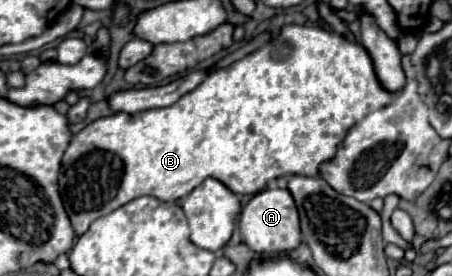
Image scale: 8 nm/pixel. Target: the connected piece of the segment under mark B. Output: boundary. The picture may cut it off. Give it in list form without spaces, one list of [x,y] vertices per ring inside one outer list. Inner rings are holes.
[[[286,25],[280,33],[278,39],[266,43],[264,47],[256,49],[254,53],[246,55],[240,61],[234,61],[232,65],[218,69],[214,73],[210,73],[206,77],[204,83],[200,83],[194,91],[186,93],[184,97],[180,97],[172,107],[164,107],[164,109],[148,109],[148,111],[140,111],[134,115],[128,113],[114,113],[110,117],[102,117],[92,121],[90,125],[86,125],[78,135],[72,137],[64,157],[62,157],[62,171],[60,171],[60,197],[64,201],[66,213],[72,221],[72,227],[76,231],[76,235],[84,233],[88,229],[88,225],[92,221],[96,221],[98,217],[104,217],[108,213],[112,213],[114,209],[126,205],[128,201],[142,197],[142,195],[154,195],[160,201],[176,201],[186,197],[194,187],[198,187],[206,177],[214,177],[218,181],[222,181],[230,191],[240,193],[240,195],[254,195],[258,191],[262,191],[266,187],[266,183],[270,179],[276,177],[284,177],[284,175],[308,175],[308,177],[320,177],[320,165],[330,161],[336,151],[338,145],[344,141],[346,133],[360,123],[368,113],[382,109],[384,105],[388,105],[394,99],[394,93],[386,91],[372,67],[372,59],[368,59],[368,51],[356,43],[350,41],[346,35],[334,33],[334,31],[326,31],[322,27],[306,27],[306,25]]]

